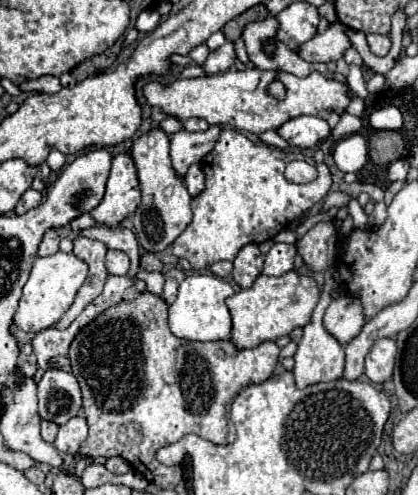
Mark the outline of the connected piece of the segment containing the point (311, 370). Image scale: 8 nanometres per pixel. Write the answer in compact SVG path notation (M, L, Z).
M330 267L326 273L324 273L324 279L326 279L326 285L324 285L324 293L312 313L312 319L310 323L304 327L304 335L298 343L298 351L294 355L294 377L296 377L296 385L298 389L304 389L308 385L314 385L314 383L320 383L320 381L336 381L336 379L342 379L344 377L344 347L334 339L330 337L330 333L326 333L324 325L322 325L322 315L326 311L326 307L330 305L332 297L330 297L330 291L332 287L338 285L338 273L334 267Z

